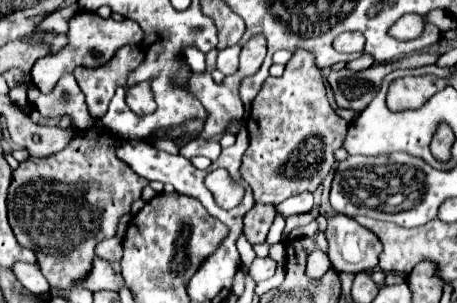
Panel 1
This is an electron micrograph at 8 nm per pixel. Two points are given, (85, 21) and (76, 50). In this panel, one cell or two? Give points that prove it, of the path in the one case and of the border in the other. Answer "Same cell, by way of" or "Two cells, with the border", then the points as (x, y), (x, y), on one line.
Same cell, by way of (79, 52)

